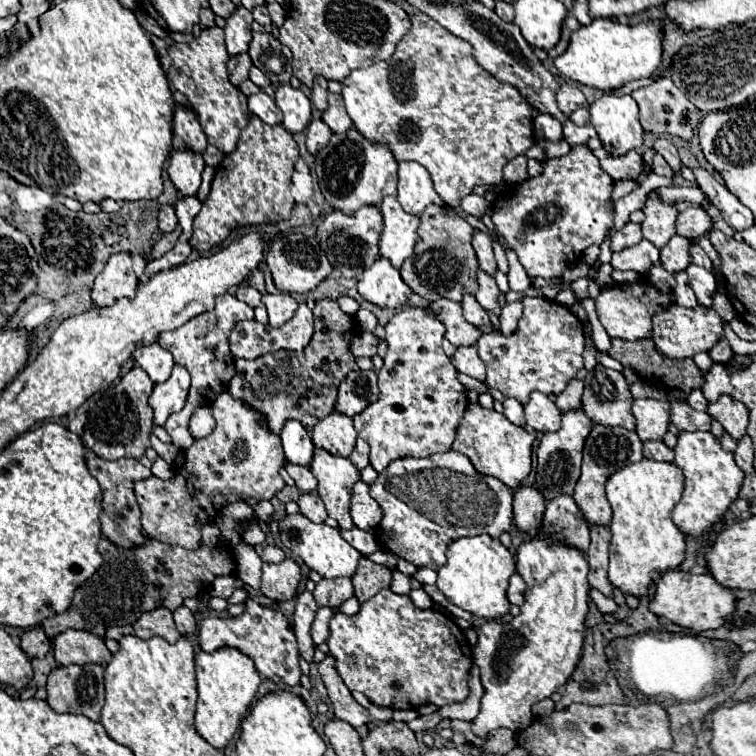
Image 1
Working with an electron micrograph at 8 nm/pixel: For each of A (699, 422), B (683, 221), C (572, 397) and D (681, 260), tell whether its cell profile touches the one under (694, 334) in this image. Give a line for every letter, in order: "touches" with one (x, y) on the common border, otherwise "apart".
A: apart
B: apart
C: apart
D: apart

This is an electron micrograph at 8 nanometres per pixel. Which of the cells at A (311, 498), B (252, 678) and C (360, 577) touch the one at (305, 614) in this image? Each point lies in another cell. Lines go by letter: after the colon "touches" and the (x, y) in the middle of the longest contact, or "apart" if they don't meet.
A: apart
B: apart
C: apart

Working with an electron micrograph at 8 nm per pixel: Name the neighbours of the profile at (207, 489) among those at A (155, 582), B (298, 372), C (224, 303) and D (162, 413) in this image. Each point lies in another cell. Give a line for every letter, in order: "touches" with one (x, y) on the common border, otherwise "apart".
A: touches (174, 544)
B: touches (254, 411)
C: touches (216, 397)
D: apart

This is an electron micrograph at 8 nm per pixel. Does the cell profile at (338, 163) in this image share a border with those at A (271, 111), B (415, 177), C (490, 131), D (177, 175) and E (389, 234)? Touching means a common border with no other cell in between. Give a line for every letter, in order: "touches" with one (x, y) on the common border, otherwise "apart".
A: apart
B: touches (397, 178)
C: touches (376, 143)
D: apart
E: touches (385, 197)

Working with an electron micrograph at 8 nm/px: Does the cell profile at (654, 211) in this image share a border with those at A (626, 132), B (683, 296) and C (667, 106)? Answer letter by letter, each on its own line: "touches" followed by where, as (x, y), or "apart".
A: apart
B: apart
C: apart

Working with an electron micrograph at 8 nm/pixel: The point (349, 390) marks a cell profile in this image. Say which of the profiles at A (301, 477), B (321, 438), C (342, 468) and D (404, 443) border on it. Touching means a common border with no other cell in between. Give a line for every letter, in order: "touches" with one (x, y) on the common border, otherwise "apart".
A: apart
B: touches (343, 414)
C: apart
D: touches (377, 397)

